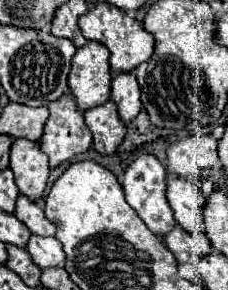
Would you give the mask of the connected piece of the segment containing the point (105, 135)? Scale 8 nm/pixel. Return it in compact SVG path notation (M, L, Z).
M113 100L85 112L85 122L93 132L93 148L99 154L113 154L125 136L125 124L119 120Z

